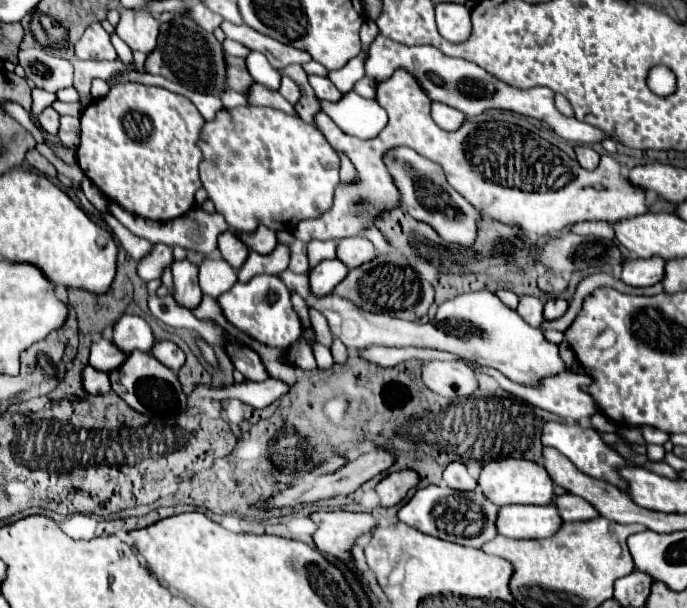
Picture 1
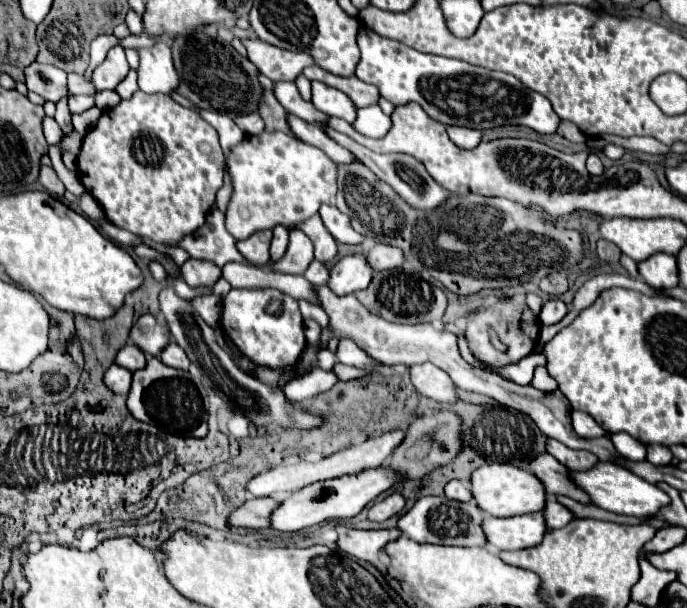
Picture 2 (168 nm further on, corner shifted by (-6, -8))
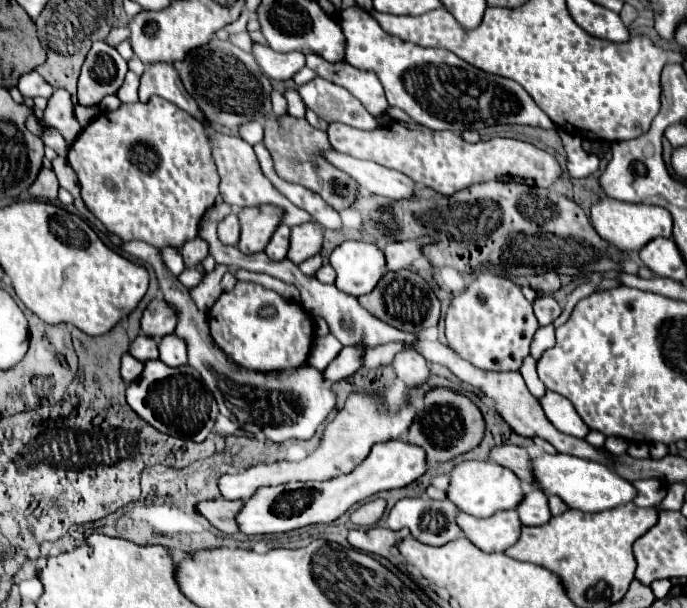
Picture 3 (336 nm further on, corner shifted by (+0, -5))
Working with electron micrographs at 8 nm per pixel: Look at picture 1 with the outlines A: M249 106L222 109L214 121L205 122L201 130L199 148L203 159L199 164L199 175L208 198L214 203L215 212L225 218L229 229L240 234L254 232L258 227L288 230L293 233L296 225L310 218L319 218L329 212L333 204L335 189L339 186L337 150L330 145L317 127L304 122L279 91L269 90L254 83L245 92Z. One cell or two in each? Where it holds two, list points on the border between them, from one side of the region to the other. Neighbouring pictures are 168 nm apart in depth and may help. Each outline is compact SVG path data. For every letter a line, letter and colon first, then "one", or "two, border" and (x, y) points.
A: two, border (249, 105), (269, 106), (298, 116)

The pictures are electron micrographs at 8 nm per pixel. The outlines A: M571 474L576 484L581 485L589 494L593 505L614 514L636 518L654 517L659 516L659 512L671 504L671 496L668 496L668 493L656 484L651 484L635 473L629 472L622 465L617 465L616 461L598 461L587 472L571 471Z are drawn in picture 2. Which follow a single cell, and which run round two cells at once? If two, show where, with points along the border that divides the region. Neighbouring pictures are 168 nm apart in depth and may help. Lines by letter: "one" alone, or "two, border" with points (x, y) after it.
A: one

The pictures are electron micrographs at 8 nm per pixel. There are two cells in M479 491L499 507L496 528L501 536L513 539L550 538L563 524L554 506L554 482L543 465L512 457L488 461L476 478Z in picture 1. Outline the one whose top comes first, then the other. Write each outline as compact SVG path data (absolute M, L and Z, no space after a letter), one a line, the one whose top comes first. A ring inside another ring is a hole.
M506 457L488 461L476 479L478 490L497 507L515 504L543 506L554 501L554 482L543 465L531 460Z
M507 505L499 507L496 528L501 536L513 539L550 538L563 524L558 509L548 505Z

